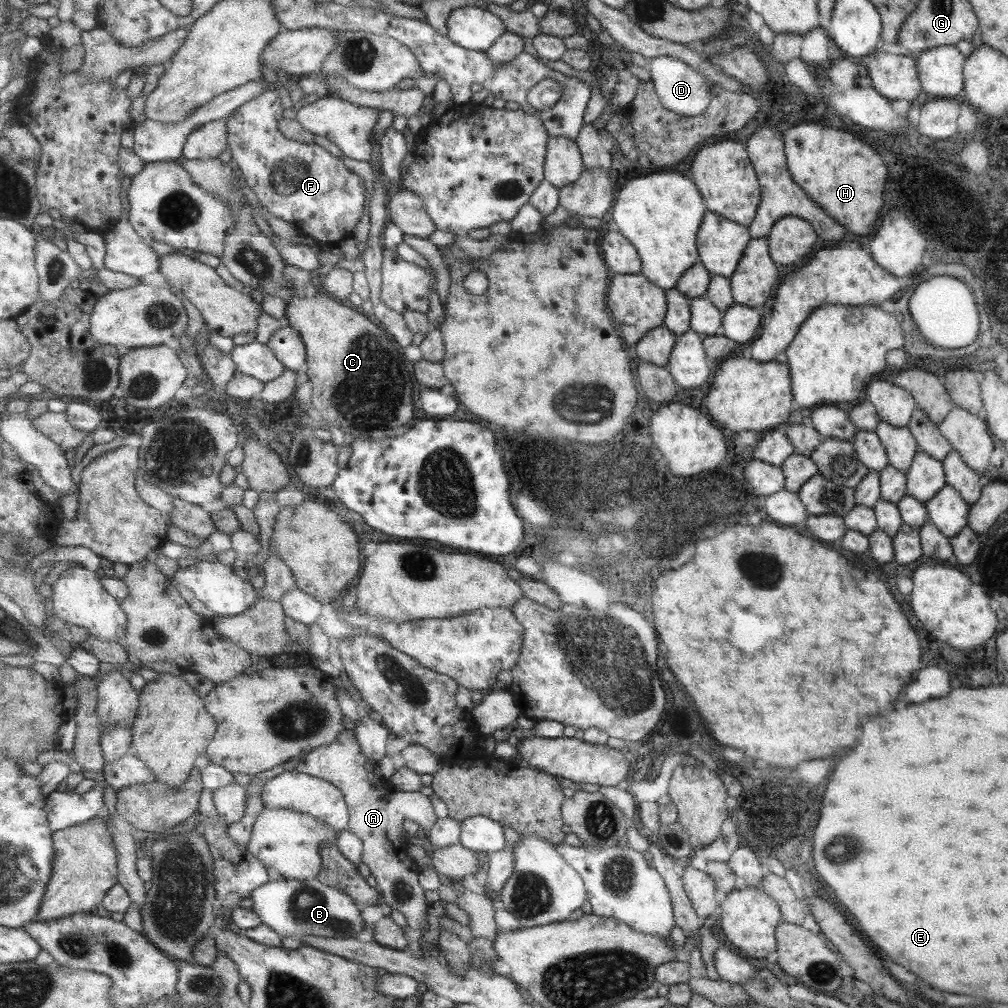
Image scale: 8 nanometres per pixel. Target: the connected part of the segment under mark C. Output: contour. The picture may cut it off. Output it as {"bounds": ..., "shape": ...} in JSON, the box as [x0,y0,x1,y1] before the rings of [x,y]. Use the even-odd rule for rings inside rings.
{"bounds":[284,292,413,442],"shape":[[[327,292],[317,293],[312,298],[305,298],[303,295],[294,294],[292,297],[286,298],[286,301],[287,305],[284,320],[291,327],[297,329],[297,332],[300,332],[300,335],[303,337],[304,343],[306,344],[308,362],[306,370],[313,386],[311,402],[317,415],[321,416],[327,424],[338,426],[346,433],[346,437],[348,437],[349,434],[355,434],[355,436],[352,436],[351,440],[357,438],[379,442],[381,439],[403,436],[403,434],[409,430],[409,428],[407,428],[407,422],[413,420],[413,372],[407,368],[405,358],[403,358],[403,355],[405,354],[399,352],[397,342],[393,340],[390,332],[381,330],[381,328],[377,326],[377,322],[371,322],[371,320],[367,318],[367,314],[362,313],[361,310],[357,312],[357,310],[345,306],[341,300],[337,300]]]}

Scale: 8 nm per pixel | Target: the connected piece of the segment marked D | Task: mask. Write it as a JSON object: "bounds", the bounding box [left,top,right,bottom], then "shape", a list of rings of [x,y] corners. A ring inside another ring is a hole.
{"bounds":[647,55,717,116],"shape":[[[665,55],[648,60],[647,68],[652,75],[651,81],[656,86],[657,94],[667,110],[683,116],[697,116],[708,107],[710,90],[712,85],[717,84],[711,84],[703,73],[691,65],[685,64],[678,58]]]}

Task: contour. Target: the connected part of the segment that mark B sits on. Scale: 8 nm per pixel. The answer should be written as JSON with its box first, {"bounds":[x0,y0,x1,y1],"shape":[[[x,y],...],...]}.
{"bounds":[252,876,364,942],"shape":[[[281,876],[279,880],[266,882],[259,887],[252,899],[252,909],[262,918],[262,924],[278,932],[282,938],[299,938],[305,942],[307,936],[320,936],[321,938],[356,938],[364,930],[364,921],[361,918],[361,907],[341,892],[338,888],[323,884],[318,878],[302,881]]]}

